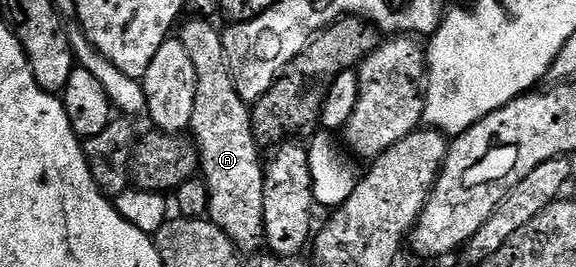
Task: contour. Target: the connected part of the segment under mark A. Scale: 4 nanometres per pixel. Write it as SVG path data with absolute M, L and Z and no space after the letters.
M185 18L179 24L178 38L190 53L191 64L194 65L197 74L190 135L196 148L200 150L199 174L208 190L209 203L206 215L228 234L237 251L256 251L259 247L263 248L266 243L264 163L262 155L260 159L261 148L252 128L252 112L234 85L221 28L216 28L211 18L191 18Z

